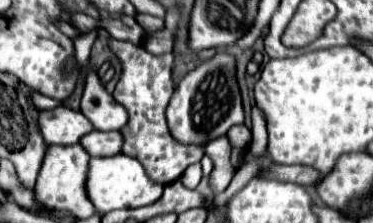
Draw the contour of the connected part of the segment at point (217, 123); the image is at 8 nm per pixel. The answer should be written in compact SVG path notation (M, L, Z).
M217 52L211 60L191 70L175 88L175 94L167 108L171 136L179 144L197 144L201 148L207 142L221 138L235 124L243 124L241 94L235 80L235 60L225 52Z

